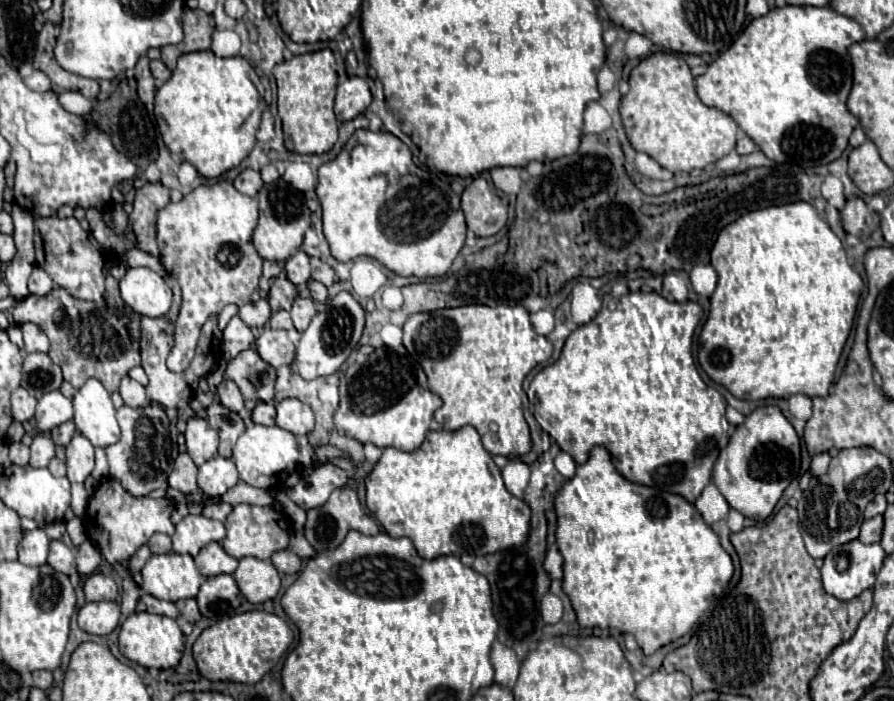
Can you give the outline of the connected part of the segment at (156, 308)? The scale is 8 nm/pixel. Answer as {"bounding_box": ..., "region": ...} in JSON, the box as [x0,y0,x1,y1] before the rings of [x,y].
{"bounding_box":[119,268,171,316],"region":[[[129,268],[119,286],[125,304],[141,316],[165,316],[171,308],[171,288],[149,268]]]}

